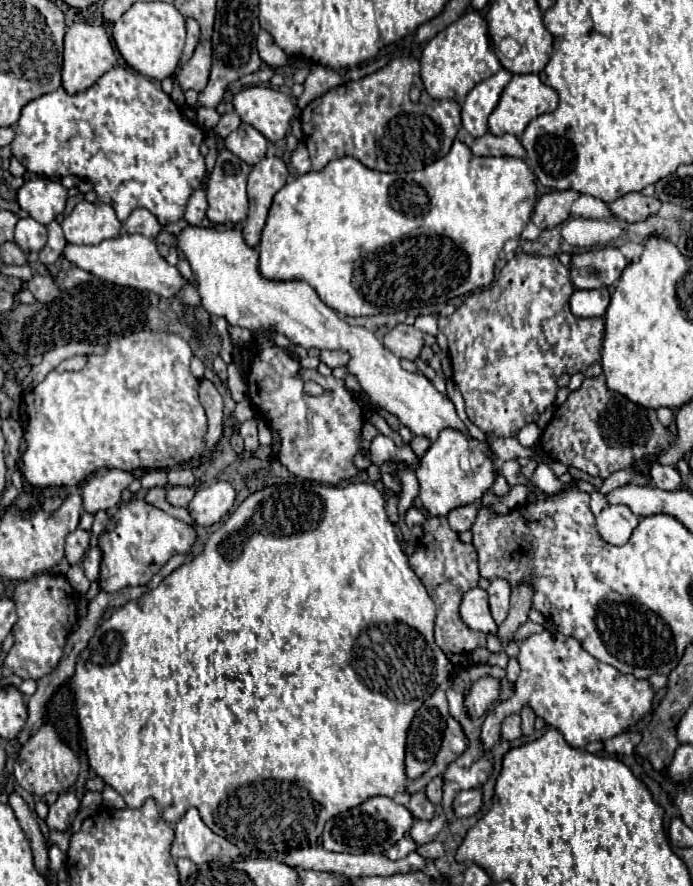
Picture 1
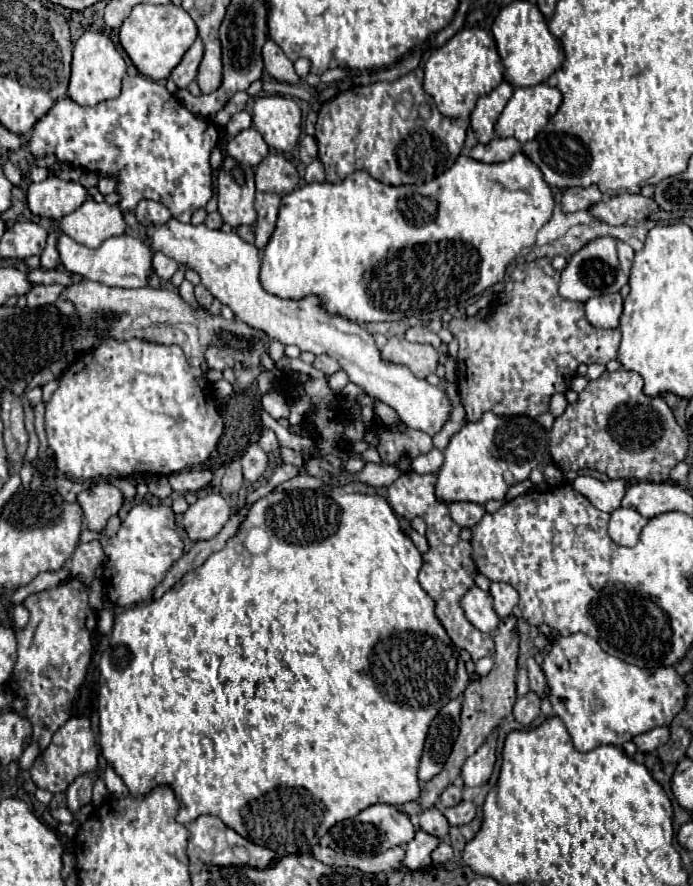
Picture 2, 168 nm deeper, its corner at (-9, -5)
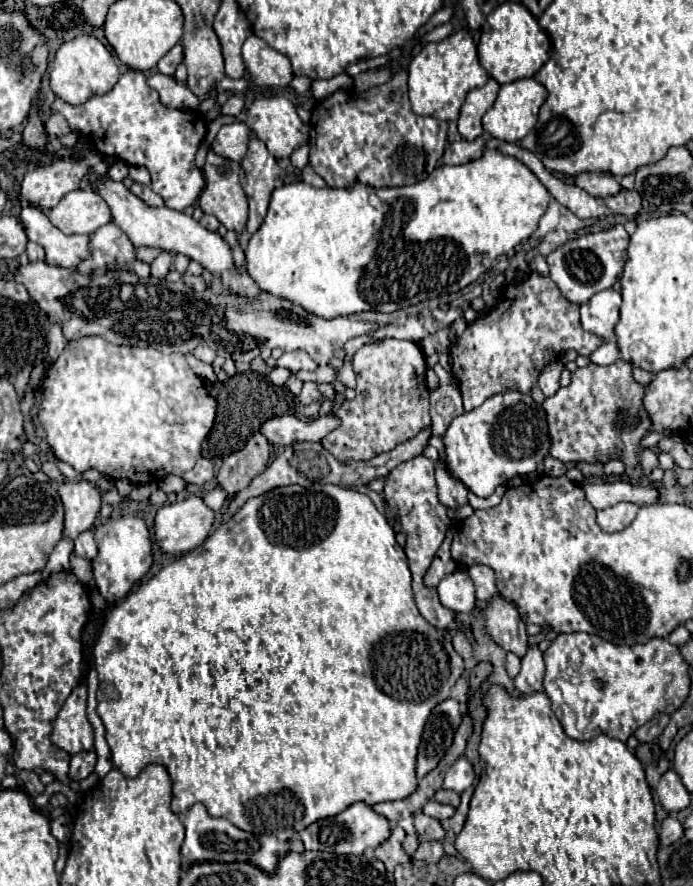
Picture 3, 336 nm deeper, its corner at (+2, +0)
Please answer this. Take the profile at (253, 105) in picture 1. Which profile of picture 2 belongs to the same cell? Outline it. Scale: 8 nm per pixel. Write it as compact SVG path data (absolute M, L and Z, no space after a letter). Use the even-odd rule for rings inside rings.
M262 95L252 107L254 129L262 133L268 147L276 151L292 151L302 133L300 107L284 95Z

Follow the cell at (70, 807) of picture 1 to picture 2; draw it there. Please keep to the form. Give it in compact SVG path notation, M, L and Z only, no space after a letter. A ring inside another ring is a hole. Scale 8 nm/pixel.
M88 773L88 775L78 777L78 779L68 787L68 791L66 791L68 801L66 801L66 805L68 805L68 809L70 809L72 815L76 815L84 805L90 803L94 779L96 779L96 775L94 775L94 773Z

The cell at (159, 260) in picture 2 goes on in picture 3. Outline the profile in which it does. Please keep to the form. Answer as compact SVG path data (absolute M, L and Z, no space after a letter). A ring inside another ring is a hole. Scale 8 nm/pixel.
M161 252L153 262L151 262L151 276L153 278L165 278L167 272L173 266L173 258L169 252Z

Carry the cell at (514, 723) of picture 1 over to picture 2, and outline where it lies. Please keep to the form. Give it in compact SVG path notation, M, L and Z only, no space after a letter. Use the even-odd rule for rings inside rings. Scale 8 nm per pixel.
M528 693L524 697L518 697L518 701L514 703L512 715L522 725L534 723L538 719L538 715L540 715L540 699L534 693Z

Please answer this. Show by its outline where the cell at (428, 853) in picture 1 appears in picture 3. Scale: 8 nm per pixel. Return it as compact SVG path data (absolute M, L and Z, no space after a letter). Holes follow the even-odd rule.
M421 842L419 848L413 854L413 858L423 860L423 862L429 862L429 864L439 862L443 856L445 856L445 852L443 852L441 842Z

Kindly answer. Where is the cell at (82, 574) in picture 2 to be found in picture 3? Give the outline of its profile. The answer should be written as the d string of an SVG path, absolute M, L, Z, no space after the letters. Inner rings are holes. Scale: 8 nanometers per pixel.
M87 530L75 538L75 552L87 560L93 560L97 556L97 542L95 542L91 530Z

